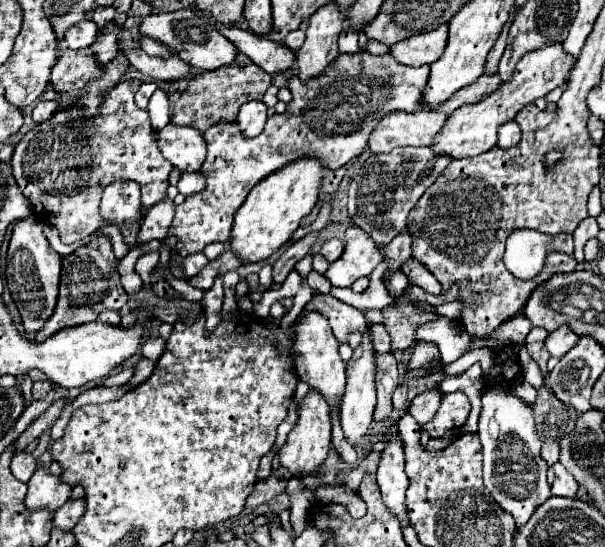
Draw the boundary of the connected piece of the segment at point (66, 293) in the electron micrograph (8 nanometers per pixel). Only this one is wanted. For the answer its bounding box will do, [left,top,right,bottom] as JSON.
[34,231,128,339]

